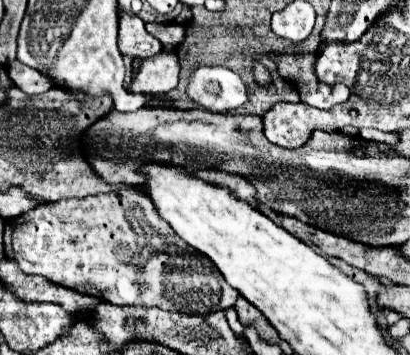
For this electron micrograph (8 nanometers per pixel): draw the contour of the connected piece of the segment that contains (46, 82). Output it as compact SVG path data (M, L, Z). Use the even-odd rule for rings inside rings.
M18 61L8 65L8 75L16 83L16 87L22 89L24 93L44 93L52 87L52 81L48 79L48 75L42 77L40 71L30 69Z

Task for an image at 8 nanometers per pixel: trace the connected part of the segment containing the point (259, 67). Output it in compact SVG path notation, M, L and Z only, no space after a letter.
M254 61L254 65L252 65L252 77L254 77L254 81L256 81L258 85L262 85L262 87L266 87L266 85L272 83L270 71L268 71L260 61Z

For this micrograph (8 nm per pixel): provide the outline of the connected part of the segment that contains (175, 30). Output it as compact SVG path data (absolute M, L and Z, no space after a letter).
M146 23L146 31L158 37L166 50L175 50L185 37L184 26L172 23Z

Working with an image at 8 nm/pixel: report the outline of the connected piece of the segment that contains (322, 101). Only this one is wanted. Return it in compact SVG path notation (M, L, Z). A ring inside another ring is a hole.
M282 55L274 57L278 61L278 71L282 77L296 83L300 91L300 101L318 109L330 109L336 103L342 103L348 99L350 89L346 85L334 85L328 87L324 83L318 83L314 75L314 59L312 55Z

